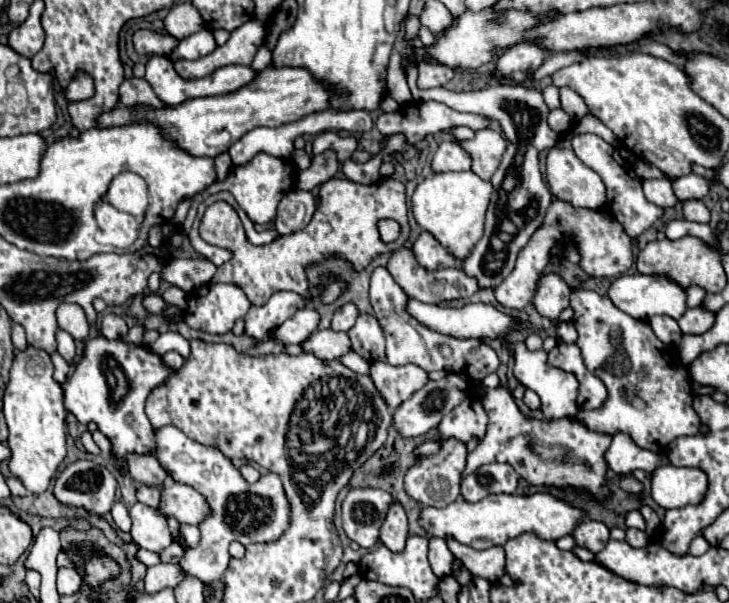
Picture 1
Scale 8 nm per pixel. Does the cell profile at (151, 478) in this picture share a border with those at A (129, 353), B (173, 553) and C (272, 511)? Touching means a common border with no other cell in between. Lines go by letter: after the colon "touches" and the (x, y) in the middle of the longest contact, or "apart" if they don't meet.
A: touches (134, 452)
B: apart
C: touches (161, 465)

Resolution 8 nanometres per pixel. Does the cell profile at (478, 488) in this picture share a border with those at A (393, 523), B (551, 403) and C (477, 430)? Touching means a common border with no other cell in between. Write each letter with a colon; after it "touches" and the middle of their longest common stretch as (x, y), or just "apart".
A: apart
B: apart
C: apart

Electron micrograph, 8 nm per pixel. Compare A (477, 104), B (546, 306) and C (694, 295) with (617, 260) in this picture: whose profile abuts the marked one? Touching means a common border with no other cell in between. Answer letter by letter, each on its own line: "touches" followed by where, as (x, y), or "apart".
A: touches (525, 245)
B: touches (536, 288)
C: apart

